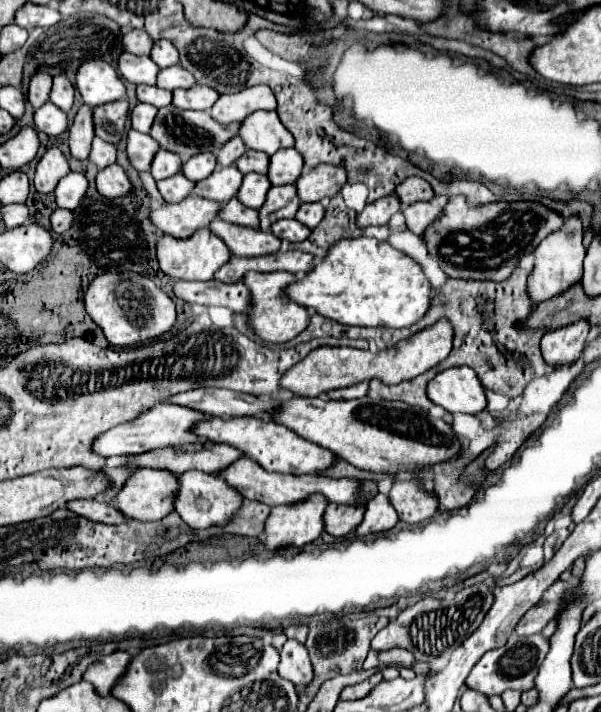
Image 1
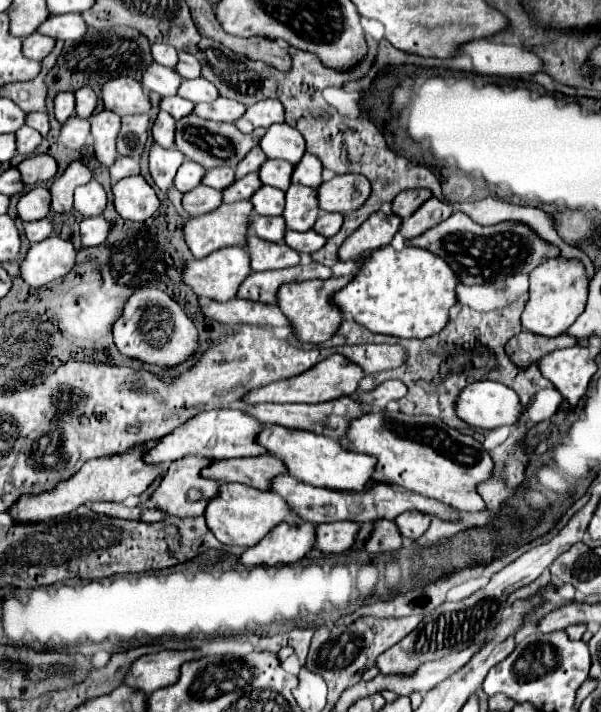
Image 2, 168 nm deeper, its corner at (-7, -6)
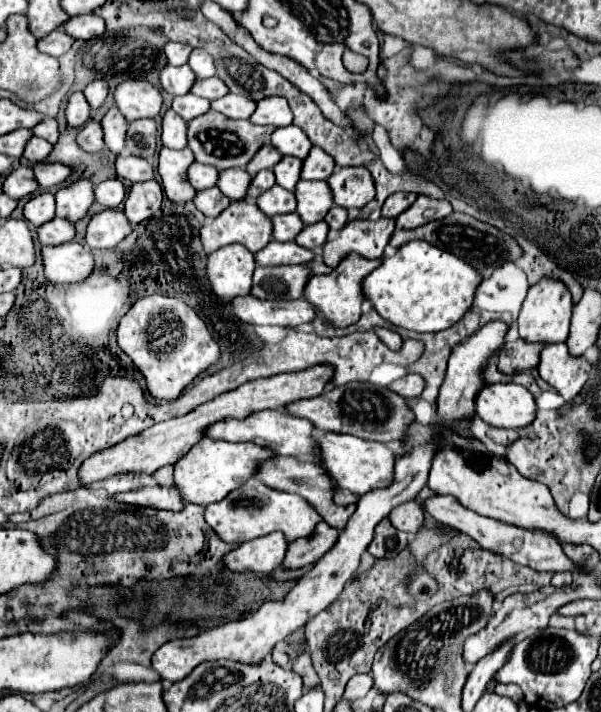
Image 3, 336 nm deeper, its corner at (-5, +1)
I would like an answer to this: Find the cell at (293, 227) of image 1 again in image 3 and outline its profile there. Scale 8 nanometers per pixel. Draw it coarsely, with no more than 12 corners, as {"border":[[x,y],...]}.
{"border":[[325,221],[305,225],[295,243],[307,249],[327,241]]}

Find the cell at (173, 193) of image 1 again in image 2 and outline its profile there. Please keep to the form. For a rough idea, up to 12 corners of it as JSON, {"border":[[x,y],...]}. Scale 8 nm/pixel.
{"border":[[203,184],[183,196],[191,216],[203,216],[223,204],[223,194]]}

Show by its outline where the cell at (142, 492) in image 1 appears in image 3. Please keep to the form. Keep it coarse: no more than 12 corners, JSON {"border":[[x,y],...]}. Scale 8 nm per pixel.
{"border":[[201,439],[175,463],[175,489],[205,507],[275,453]]}

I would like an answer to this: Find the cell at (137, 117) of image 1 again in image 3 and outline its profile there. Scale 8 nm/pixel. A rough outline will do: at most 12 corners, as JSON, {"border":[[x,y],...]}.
{"border":[[167,109],[161,141],[169,149],[187,145],[185,121]]}

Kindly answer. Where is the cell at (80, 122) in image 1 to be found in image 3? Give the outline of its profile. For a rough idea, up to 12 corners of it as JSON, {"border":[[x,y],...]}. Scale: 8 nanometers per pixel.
{"border":[[117,107],[101,119],[103,141],[115,155],[125,145],[127,119]]}

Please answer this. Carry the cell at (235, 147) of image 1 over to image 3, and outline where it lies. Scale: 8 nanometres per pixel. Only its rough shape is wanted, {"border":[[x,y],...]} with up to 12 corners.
{"border":[[267,143],[245,167],[253,177],[261,169],[271,169],[281,153]]}

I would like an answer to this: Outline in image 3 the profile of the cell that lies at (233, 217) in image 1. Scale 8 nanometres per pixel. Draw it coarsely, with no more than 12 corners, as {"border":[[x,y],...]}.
{"border":[[297,213],[275,215],[273,239],[293,241],[303,229]]}

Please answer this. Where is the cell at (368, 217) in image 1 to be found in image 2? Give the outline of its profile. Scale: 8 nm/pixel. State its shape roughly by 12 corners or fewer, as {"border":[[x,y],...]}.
{"border":[[375,212],[339,248],[339,260],[361,264],[387,246],[401,226]]}

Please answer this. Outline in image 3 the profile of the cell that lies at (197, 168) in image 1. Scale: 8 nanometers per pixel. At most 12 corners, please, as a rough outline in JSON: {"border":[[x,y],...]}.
{"border":[[221,169],[217,187],[229,199],[245,197],[251,175]]}

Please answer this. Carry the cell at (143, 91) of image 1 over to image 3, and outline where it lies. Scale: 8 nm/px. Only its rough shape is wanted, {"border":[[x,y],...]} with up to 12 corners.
{"border":[[191,93],[173,97],[173,111],[185,121],[209,111],[209,101]]}

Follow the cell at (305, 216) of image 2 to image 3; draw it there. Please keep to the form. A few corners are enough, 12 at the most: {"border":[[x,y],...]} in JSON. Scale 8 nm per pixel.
{"border":[[299,181],[295,213],[305,225],[333,205],[327,181]]}

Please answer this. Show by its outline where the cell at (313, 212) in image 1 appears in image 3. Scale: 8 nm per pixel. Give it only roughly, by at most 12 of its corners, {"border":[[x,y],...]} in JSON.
{"border":[[333,205],[323,221],[331,231],[347,223],[347,209]]}

